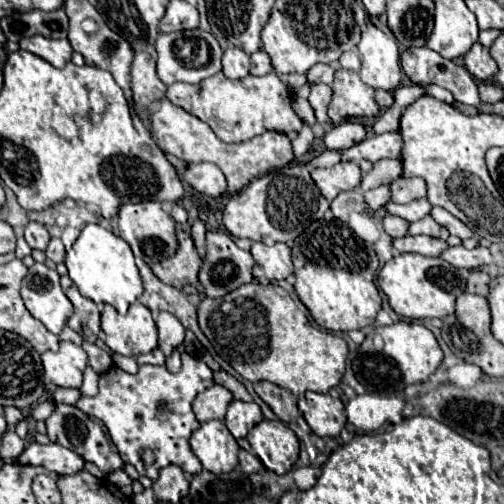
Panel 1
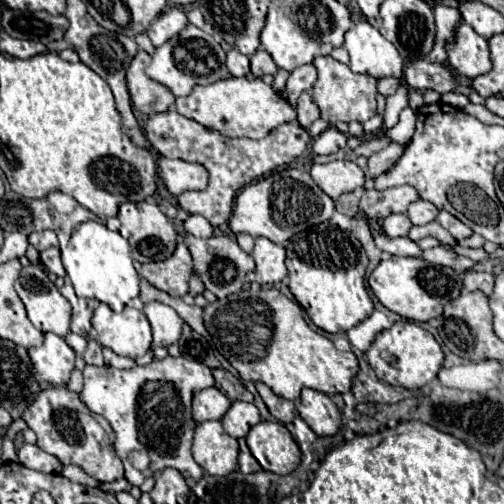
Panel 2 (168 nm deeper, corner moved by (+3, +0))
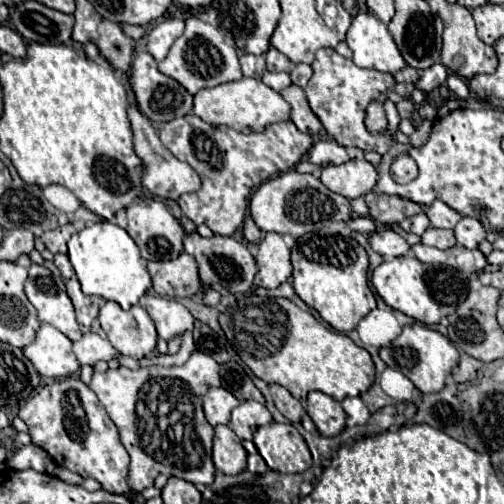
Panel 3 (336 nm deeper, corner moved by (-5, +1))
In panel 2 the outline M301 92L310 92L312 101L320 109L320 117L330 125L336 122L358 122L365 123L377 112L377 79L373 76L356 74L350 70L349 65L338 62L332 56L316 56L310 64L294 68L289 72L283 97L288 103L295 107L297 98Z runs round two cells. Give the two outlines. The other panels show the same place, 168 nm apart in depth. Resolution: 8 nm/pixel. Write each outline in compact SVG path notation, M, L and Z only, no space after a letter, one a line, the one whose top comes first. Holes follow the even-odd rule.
M316 56L316 59L311 62L316 67L317 78L310 91L312 101L316 104L316 107L320 109L320 117L322 120L328 122L330 125L336 124L336 122L352 122L357 120L358 122L365 123L368 118L372 118L377 112L377 79L373 76L356 74L350 70L349 65L338 62L332 56Z
M305 64L294 68L289 72L288 81L286 81L285 91L283 97L288 103L295 107L297 98L300 97L301 92L310 92L313 84L316 82L317 71L313 64Z

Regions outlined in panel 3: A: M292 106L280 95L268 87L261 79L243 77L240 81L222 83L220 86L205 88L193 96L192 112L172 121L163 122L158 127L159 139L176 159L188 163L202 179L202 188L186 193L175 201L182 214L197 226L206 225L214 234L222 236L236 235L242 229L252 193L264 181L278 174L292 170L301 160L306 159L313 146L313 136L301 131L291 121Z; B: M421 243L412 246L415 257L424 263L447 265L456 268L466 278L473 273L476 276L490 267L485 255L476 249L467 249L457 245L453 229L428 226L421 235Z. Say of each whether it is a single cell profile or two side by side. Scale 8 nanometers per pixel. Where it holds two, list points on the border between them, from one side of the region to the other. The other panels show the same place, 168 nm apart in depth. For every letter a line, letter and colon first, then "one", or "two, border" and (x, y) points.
A: two, border (192, 112), (212, 125), (227, 125), (244, 133), (259, 132), (274, 122), (290, 120)
B: two, border (421, 243), (440, 248), (456, 245)

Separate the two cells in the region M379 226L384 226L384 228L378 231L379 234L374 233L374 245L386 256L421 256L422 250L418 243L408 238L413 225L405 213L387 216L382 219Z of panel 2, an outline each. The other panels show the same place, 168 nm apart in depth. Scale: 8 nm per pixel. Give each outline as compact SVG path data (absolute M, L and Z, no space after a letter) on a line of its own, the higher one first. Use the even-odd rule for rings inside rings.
M396 213L387 216L379 223L384 226L381 231L389 238L408 237L409 231L412 229L412 221L409 220L405 213Z
M378 231L379 234L374 233L373 240L376 248L384 253L386 256L401 256L401 257L409 257L409 256L421 256L421 248L417 242L413 242L410 238L398 237L398 238L389 238L382 231Z

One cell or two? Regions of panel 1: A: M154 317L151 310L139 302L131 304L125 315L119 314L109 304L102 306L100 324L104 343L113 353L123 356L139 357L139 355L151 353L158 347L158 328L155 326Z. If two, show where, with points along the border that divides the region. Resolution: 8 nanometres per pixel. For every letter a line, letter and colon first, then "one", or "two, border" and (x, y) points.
A: one

